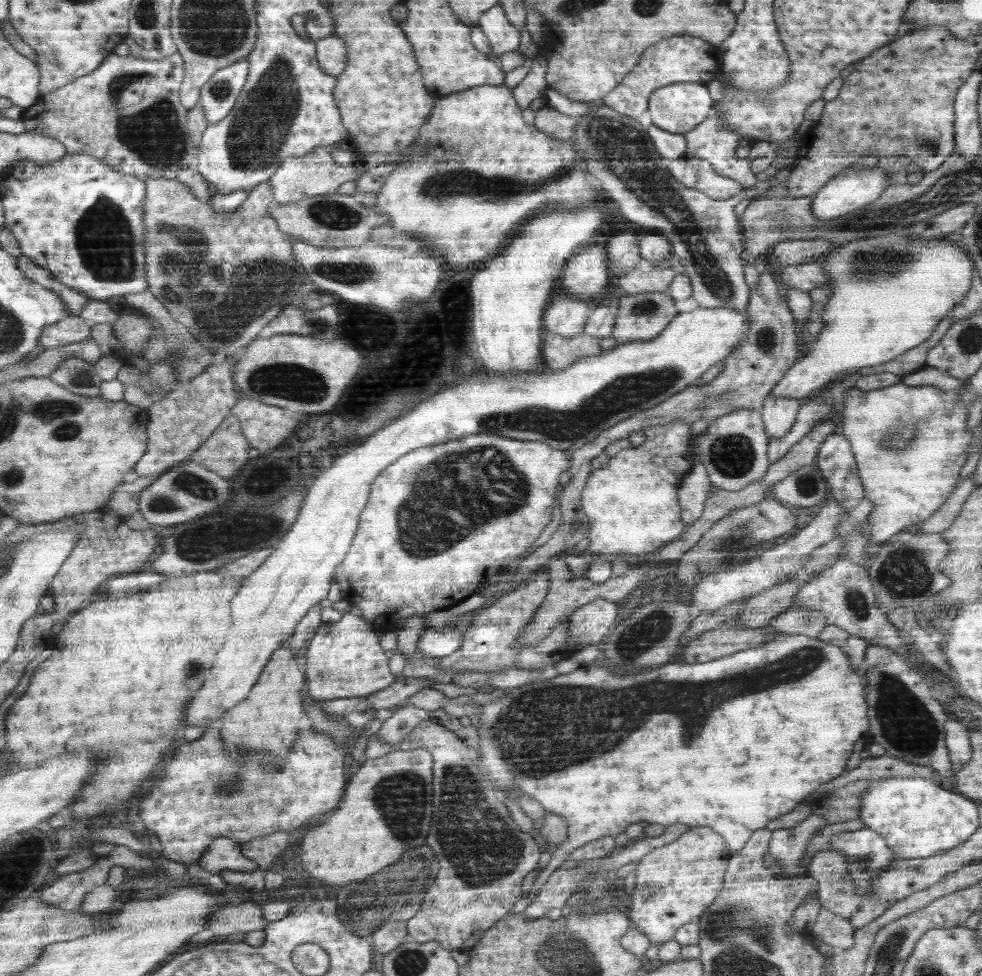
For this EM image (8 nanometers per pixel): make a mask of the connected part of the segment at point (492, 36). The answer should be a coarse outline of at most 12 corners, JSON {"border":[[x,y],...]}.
{"border":[[498,4],[483,13],[479,27],[503,57],[520,46],[520,30]]}

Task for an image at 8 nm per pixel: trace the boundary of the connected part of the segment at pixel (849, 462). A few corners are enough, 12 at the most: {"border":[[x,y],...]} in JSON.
{"border":[[830,434],[814,464],[831,493],[856,505],[866,497],[846,436]]}

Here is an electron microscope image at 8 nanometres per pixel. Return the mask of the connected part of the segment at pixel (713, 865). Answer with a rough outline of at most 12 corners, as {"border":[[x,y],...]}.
{"border":[[692,827],[635,870],[629,906],[652,945],[718,896],[731,854]]}

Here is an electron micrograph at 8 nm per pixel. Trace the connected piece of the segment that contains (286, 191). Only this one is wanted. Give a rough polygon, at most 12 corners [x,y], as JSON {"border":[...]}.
{"border":[[326,147],[290,158],[267,181],[274,202],[339,192],[358,172]]}

